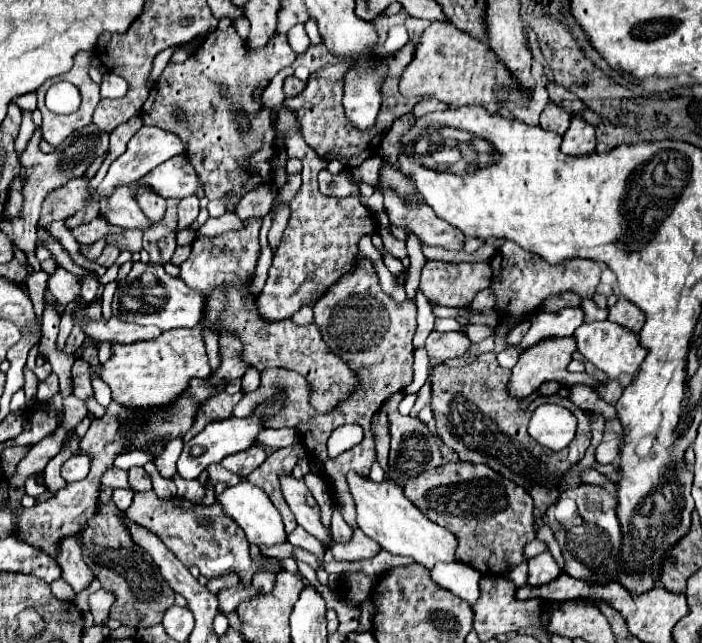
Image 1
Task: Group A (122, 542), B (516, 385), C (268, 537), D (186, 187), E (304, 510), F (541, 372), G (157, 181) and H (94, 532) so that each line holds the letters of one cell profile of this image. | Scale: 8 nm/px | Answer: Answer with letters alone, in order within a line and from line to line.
A H
B F
C
D G
E

